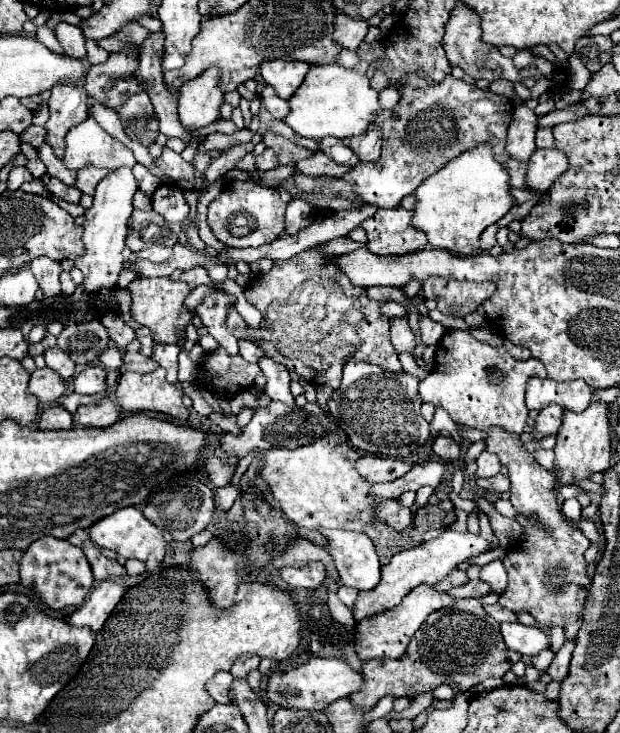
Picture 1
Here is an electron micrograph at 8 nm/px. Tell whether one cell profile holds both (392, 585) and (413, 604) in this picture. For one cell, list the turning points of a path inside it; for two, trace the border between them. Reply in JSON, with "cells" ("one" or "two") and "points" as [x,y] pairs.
{"cells":"two","points":[[357,623],[396,608],[401,603],[401,600],[409,592],[417,588],[417,586],[421,584],[432,585]]}

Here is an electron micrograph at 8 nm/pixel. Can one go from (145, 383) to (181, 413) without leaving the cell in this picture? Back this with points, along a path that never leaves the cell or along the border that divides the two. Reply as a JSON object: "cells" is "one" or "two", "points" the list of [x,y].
{"cells":"one","points":[[162,396]]}

